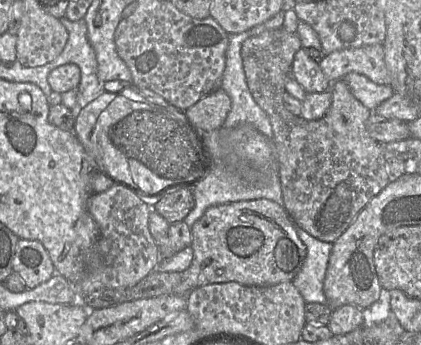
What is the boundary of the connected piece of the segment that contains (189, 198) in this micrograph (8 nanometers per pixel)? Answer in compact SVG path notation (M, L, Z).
M174 185L175 189L161 195L153 210L170 224L183 221L195 205L191 185Z

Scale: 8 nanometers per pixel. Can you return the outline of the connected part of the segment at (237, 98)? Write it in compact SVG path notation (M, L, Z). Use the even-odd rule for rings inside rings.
M282 8L279 13L273 16L271 19L265 21L263 24L253 27L252 29L238 33L231 34L228 36L229 44L226 50L226 64L222 76L221 88L228 94L231 100L231 109L227 115L227 118L223 124L223 128L228 130L236 127L245 125L255 128L257 131L262 133L269 140L273 141L273 131L271 123L266 113L260 108L255 102L251 92L249 91L246 77L243 69L242 58L241 58L241 47L245 40L248 38L257 36L266 30L275 30L282 28L284 22L285 10Z

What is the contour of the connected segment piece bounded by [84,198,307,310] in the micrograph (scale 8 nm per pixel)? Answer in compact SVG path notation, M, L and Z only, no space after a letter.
M264 198L209 207L202 217L192 225L190 230L193 259L186 270L165 272L155 269L134 286L94 291L84 297L84 306L88 310L94 310L162 295L186 295L187 297L191 290L214 283L237 282L245 286L270 286L282 282L292 282L300 271L307 255L307 248L297 235L294 222L284 206Z

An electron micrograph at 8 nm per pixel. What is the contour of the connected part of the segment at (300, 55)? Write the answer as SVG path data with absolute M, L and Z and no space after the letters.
M303 48L294 55L291 76L307 94L323 93L332 85L324 76L318 62L312 60Z

